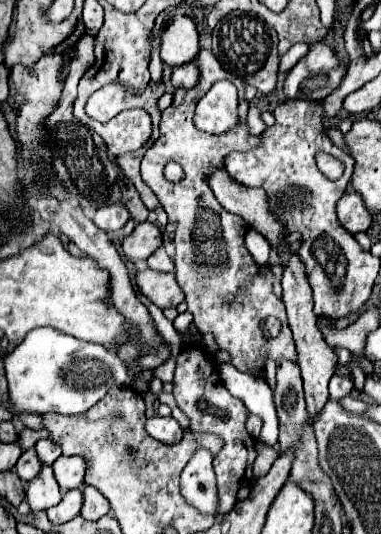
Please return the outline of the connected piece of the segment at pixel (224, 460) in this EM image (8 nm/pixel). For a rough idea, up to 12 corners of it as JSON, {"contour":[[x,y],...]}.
{"contour":[[200,347],[176,359],[174,397],[192,431],[214,433],[220,515],[252,481],[246,407]]}

